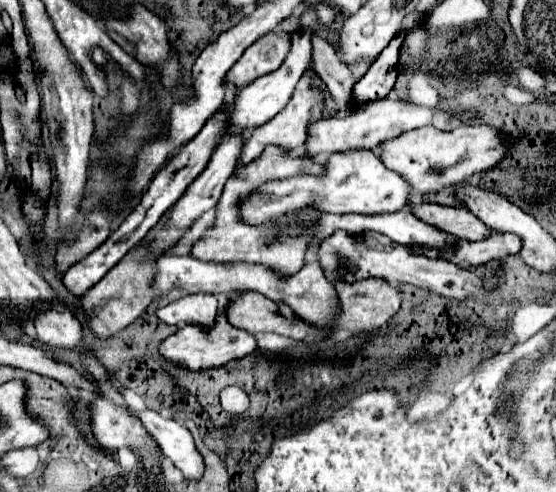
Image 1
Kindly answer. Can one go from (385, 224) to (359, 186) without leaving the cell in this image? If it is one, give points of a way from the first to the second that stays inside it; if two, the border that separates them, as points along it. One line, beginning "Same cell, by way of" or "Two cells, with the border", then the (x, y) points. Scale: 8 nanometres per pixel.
Two cells, with the border (320, 213), (326, 212), (342, 215), (373, 215), (395, 213), (396, 211), (402, 210), (404, 207), (409, 206)

